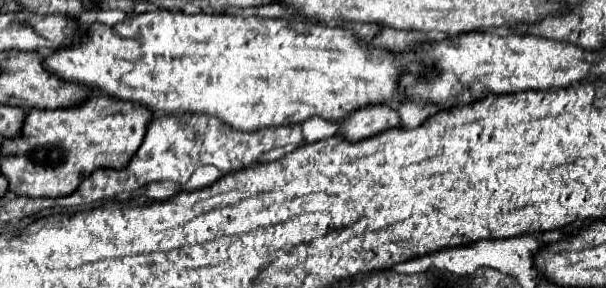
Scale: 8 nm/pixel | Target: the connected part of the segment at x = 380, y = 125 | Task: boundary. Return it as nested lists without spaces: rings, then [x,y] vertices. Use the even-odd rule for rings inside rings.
[[[368,106],[362,110],[356,110],[342,122],[342,132],[346,140],[366,140],[372,138],[388,128],[402,126],[400,116],[390,106]]]

